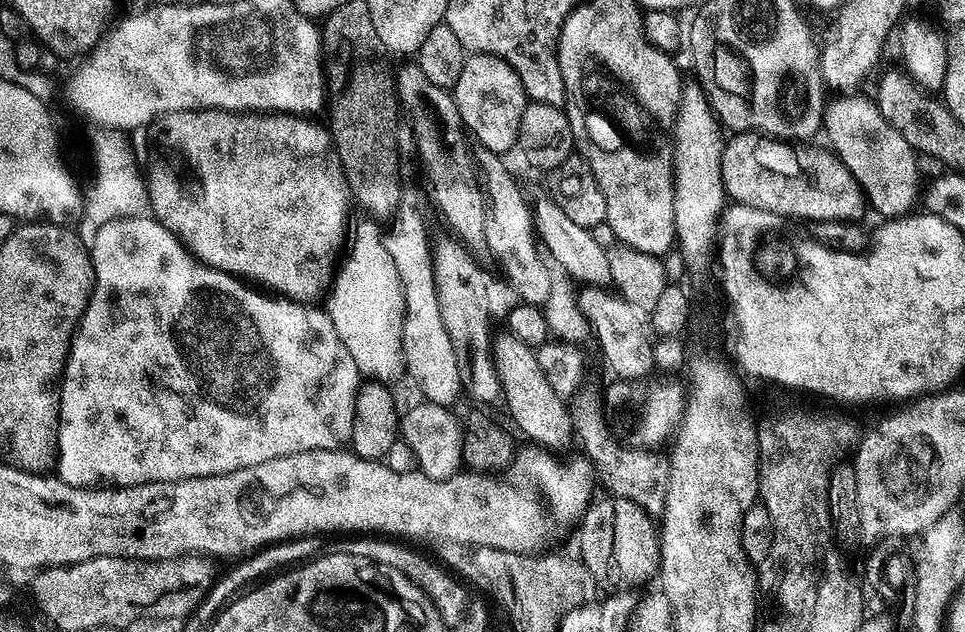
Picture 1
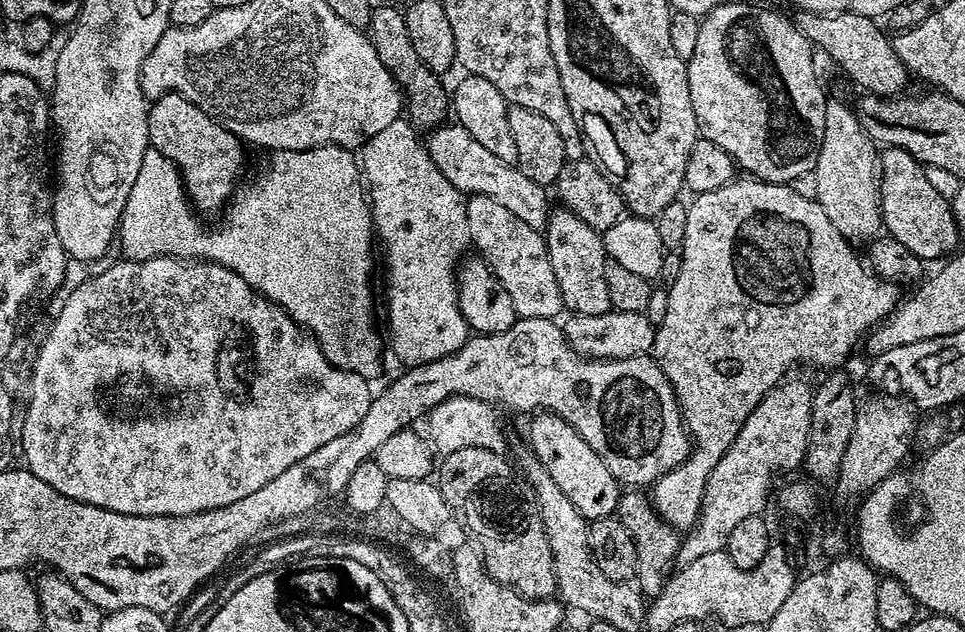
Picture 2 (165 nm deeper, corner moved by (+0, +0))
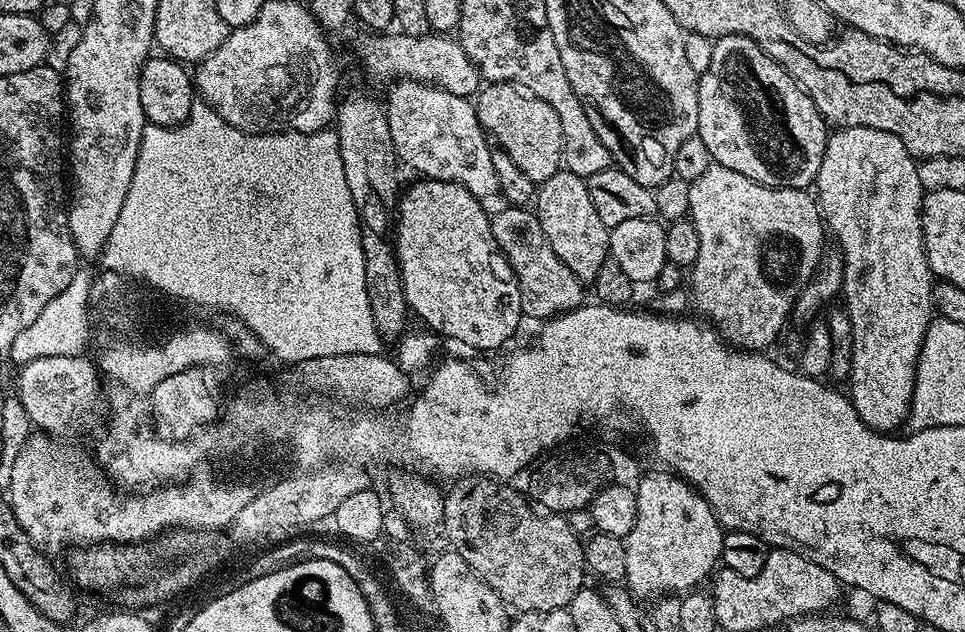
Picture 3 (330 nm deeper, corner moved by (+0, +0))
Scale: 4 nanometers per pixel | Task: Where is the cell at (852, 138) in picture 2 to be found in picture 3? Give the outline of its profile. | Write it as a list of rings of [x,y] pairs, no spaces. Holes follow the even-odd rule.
[[[838,128],[829,135],[826,142],[826,150],[822,154],[822,166],[818,170],[814,181],[814,196],[818,201],[818,207],[822,213],[823,223],[827,231],[836,235],[838,251],[844,257],[844,286],[842,300],[846,305],[846,311],[852,323],[852,375],[850,385],[850,399],[854,410],[858,410],[858,418],[866,422],[868,427],[881,434],[892,434],[897,431],[899,424],[903,425],[908,418],[908,408],[912,405],[914,394],[914,382],[916,381],[916,363],[918,354],[922,350],[922,342],[929,324],[934,319],[932,307],[932,285],[934,277],[924,249],[924,235],[922,234],[922,218],[920,207],[924,204],[924,187],[918,182],[917,157],[911,156],[898,134],[890,134],[886,130],[874,130],[873,128]]]

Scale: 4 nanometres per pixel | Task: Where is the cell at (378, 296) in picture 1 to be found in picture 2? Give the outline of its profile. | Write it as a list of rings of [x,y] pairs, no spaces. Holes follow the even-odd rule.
[[[323,144],[321,148],[307,148],[306,150],[286,150],[272,152],[265,162],[264,169],[253,178],[252,184],[241,183],[232,193],[219,217],[220,224],[212,224],[209,228],[200,228],[197,213],[194,211],[187,192],[184,191],[184,179],[180,171],[155,148],[149,146],[142,158],[142,167],[138,169],[138,178],[130,190],[130,198],[126,198],[126,210],[122,210],[118,241],[121,253],[129,260],[149,260],[155,256],[175,256],[182,260],[209,260],[212,264],[221,264],[234,270],[245,280],[252,289],[272,300],[288,313],[301,328],[315,336],[320,344],[322,354],[326,354],[328,361],[336,368],[345,368],[354,374],[365,378],[373,378],[380,372],[380,340],[376,337],[376,328],[372,325],[372,242],[374,244],[374,229],[372,211],[369,208],[369,197],[366,195],[366,184],[362,179],[361,165],[357,157],[347,148],[340,148],[336,144]]]

